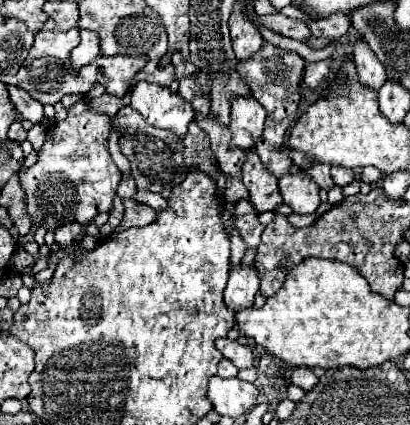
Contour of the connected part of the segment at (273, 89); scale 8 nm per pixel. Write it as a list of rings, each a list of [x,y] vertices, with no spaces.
[[[265,41],[265,45],[261,45],[261,49],[255,53],[255,57],[249,57],[249,61],[239,61],[239,65],[237,65],[241,79],[249,85],[253,97],[269,113],[267,121],[265,121],[263,137],[255,145],[255,151],[261,157],[263,165],[267,165],[267,169],[277,177],[287,175],[289,167],[293,163],[291,157],[287,157],[283,153],[283,147],[285,147],[287,131],[291,129],[295,115],[297,115],[297,107],[299,107],[299,99],[301,99],[299,89],[303,83],[303,69],[305,69],[305,59],[301,59],[295,51],[285,51],[269,41]]]

